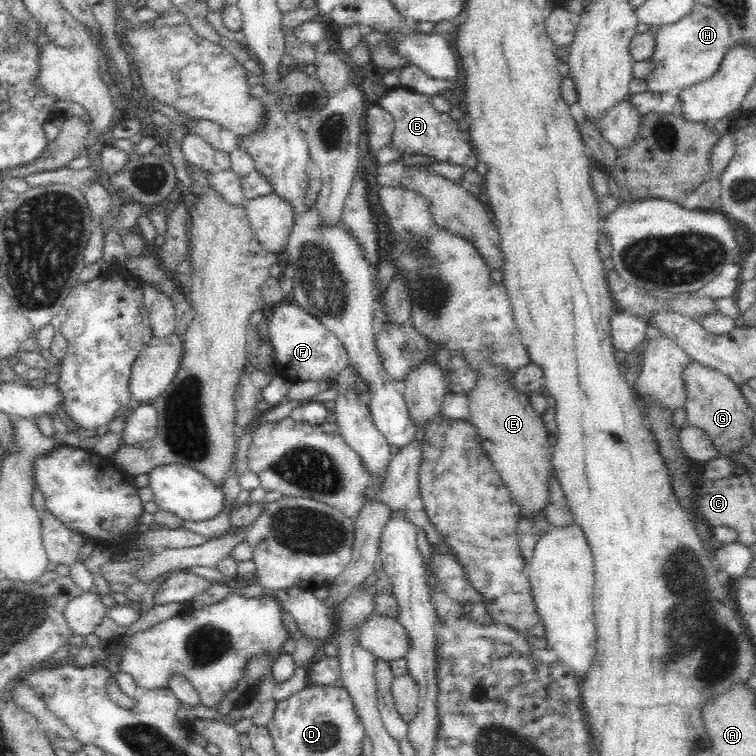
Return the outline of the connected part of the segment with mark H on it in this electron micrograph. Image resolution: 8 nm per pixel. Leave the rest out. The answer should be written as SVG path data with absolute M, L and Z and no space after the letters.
M698 3L692 11L692 14L683 20L662 26L656 32L654 52L650 56L652 72L644 78L647 91L678 94L686 88L702 83L715 74L727 52L734 46L724 16Z

